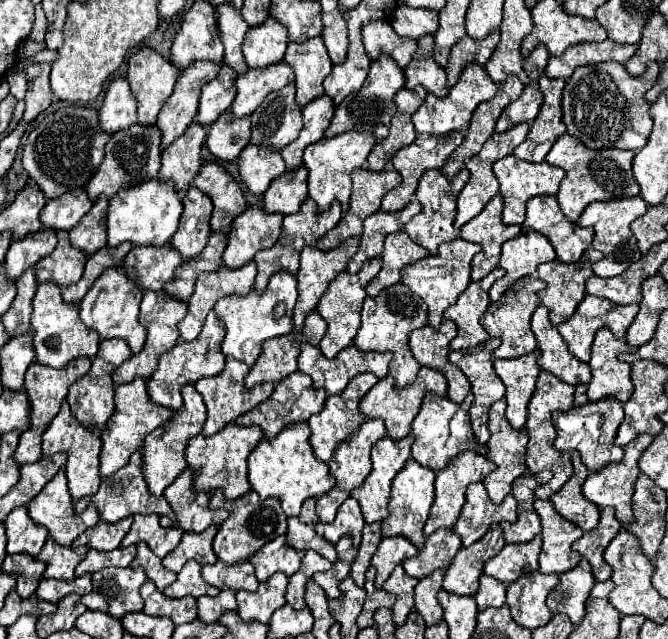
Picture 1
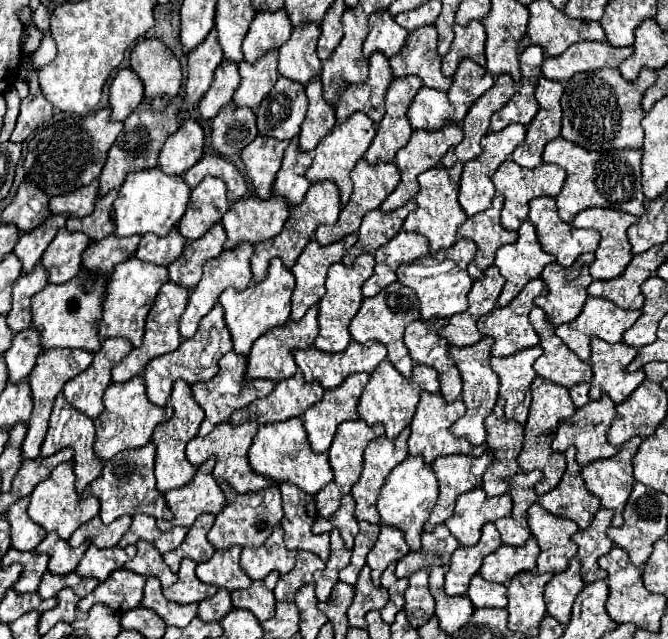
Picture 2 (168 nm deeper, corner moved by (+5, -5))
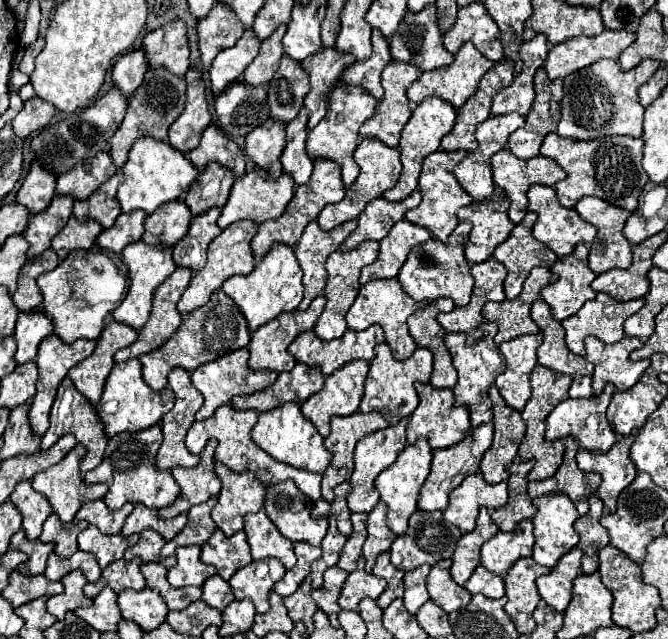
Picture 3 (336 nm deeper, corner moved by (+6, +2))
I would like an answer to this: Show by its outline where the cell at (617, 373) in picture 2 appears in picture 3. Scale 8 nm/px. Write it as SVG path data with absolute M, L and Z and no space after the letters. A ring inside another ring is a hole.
M588 337L584 341L586 347L584 357L594 365L592 375L594 395L600 395L606 383L614 383L616 391L626 391L640 379L640 375L648 369L650 359L632 361L630 353L643 345L638 337L624 337L614 345L606 345L596 337Z

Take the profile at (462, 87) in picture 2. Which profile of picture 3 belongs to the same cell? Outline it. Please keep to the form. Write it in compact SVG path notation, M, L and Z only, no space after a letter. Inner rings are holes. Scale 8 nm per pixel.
M464 43L464 45L460 47L460 51L454 55L454 61L452 61L448 67L440 67L440 69L434 69L434 71L424 71L424 73L420 73L420 77L408 87L406 95L408 95L408 99L410 99L412 103L420 103L420 101L424 101L426 97L434 95L434 97L440 97L440 99L448 101L454 109L458 109L458 107L462 107L464 101L476 91L482 75L484 75L488 69L492 69L492 67L494 67L494 63L488 61L472 43Z

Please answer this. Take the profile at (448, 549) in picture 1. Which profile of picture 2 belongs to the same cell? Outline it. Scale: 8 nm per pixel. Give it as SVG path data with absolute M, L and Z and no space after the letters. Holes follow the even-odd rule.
M445 524L437 526L433 532L423 532L421 542L423 542L423 546L419 552L409 552L403 560L397 562L395 574L399 578L411 576L413 572L417 572L421 568L445 566L445 564L449 564L449 558L455 552L455 548L459 548L457 538L447 530Z

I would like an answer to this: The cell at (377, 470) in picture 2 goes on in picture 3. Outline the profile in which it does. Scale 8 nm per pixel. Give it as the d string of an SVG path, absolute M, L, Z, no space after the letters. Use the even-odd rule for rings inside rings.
M402 419L398 421L396 425L390 425L382 431L376 431L368 437L364 437L356 449L354 449L354 473L350 477L350 483L352 483L352 493L348 495L348 507L350 511L372 511L372 507L376 505L376 501L380 499L378 497L378 491L374 487L374 479L378 477L378 473L386 467L390 467L394 463L394 459L398 457L398 453L406 447L406 425L408 425L408 419Z

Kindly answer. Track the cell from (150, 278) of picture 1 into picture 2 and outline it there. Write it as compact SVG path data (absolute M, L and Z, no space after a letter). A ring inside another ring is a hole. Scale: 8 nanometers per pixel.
M173 228L173 232L163 238L143 236L135 256L145 262L169 266L173 260L177 260L181 256L183 246L185 246L185 240L181 240L181 236L177 236L177 228Z

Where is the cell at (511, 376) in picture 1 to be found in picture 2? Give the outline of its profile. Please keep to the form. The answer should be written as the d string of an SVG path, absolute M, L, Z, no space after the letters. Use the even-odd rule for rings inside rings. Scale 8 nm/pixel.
M529 348L515 352L509 358L491 358L491 368L501 380L499 396L505 400L505 418L525 424L529 402L531 402L531 382L537 376L533 362L541 356L541 348Z

